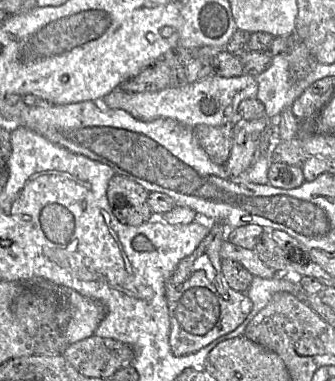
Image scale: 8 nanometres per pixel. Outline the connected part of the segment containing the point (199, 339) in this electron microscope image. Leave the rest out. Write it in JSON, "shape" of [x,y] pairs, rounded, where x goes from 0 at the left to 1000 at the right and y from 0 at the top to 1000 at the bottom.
{"shape":[[[630,580],[621,617],[564,672],[534,688],[496,740],[493,780],[507,835],[504,906],[522,934],[579,927],[657,882],[693,871],[731,840],[752,811],[752,793],[731,766],[696,761],[660,711],[657,651],[678,625],[684,601],[699,598],[681,598],[663,580]]]}

